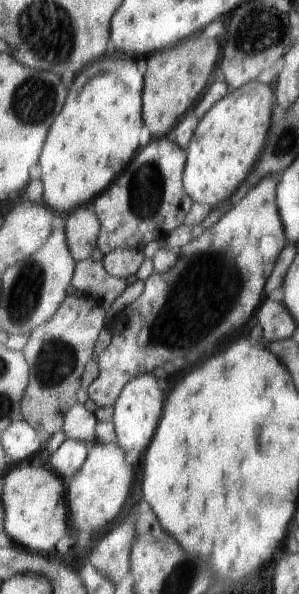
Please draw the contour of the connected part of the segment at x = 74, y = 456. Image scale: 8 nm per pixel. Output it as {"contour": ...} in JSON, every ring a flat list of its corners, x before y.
{"contour":[[66,439,58,451,51,455,51,463,64,481,72,481,82,471,89,456,86,443,76,439]]}

